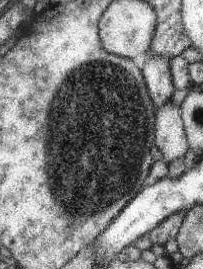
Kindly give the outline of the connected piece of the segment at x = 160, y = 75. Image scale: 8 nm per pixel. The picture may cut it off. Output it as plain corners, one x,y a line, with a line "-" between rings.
149,56
142,68
142,72
144,73
152,102
159,110
170,102
171,96
175,94
176,90
172,71
170,70
170,60
163,56

